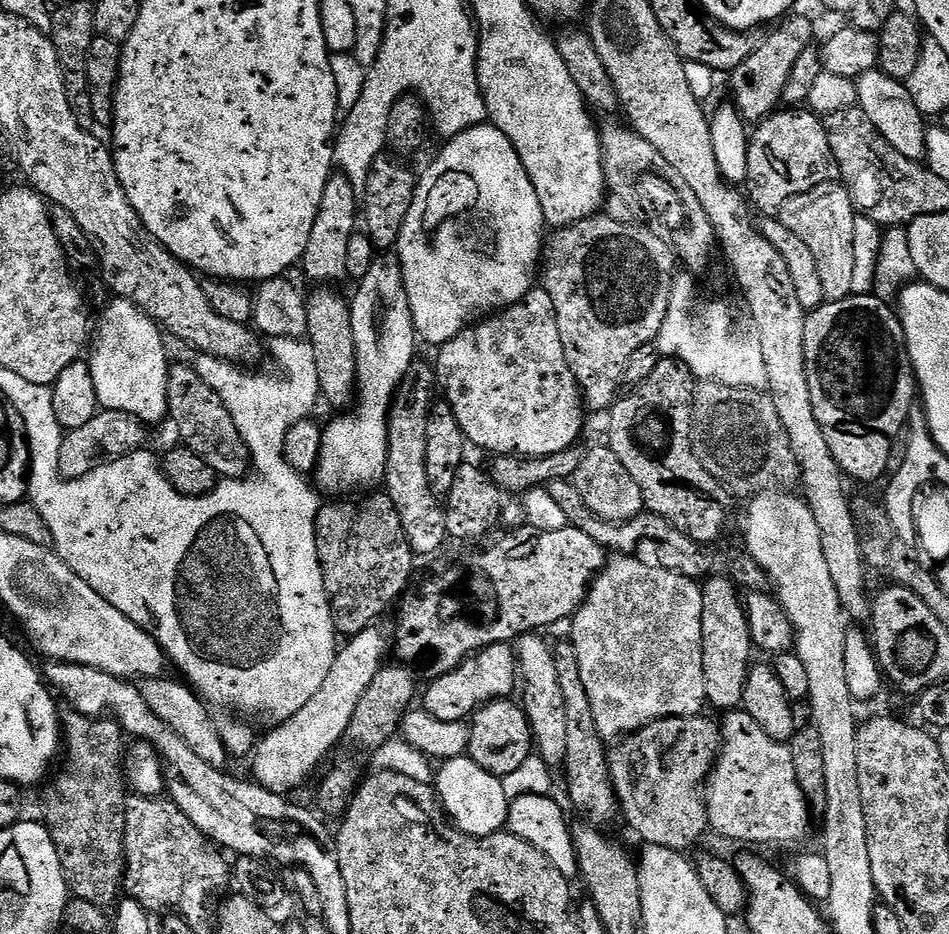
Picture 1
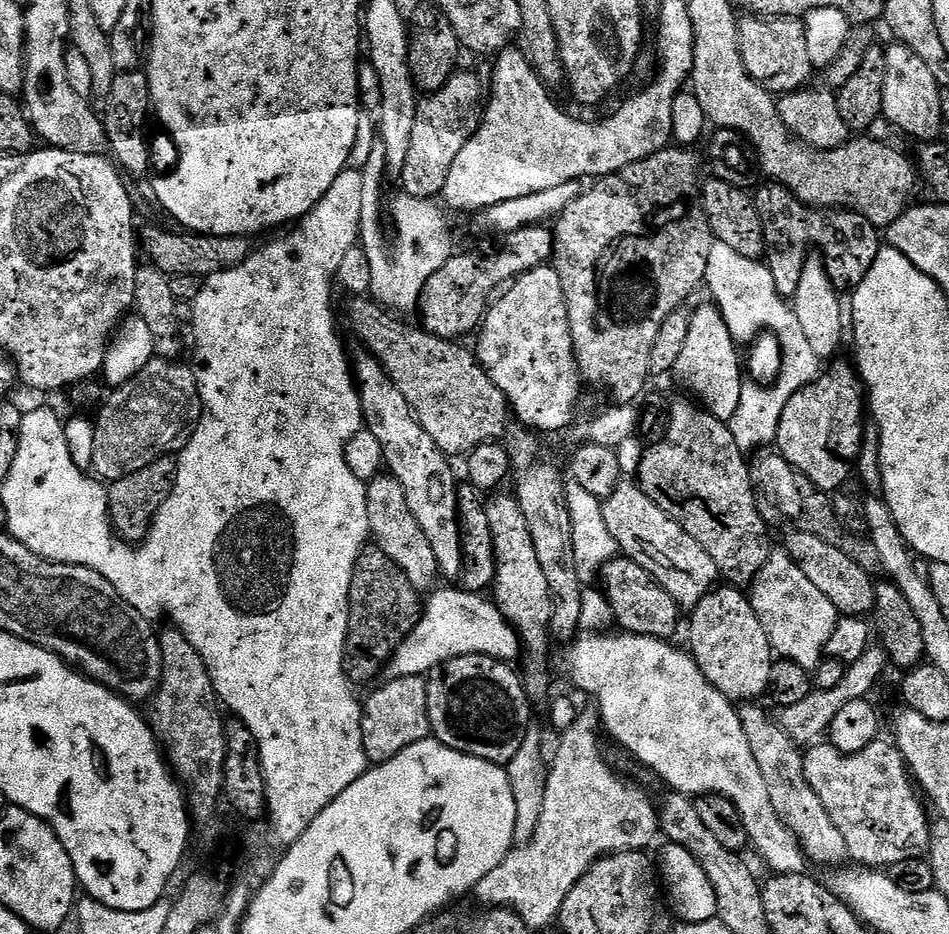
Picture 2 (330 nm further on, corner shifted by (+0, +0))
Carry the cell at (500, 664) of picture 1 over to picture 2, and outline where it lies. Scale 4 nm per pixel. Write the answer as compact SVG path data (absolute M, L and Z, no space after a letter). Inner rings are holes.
M397 676L372 692L362 704L362 742L373 765L385 764L406 746L429 739L428 681L423 676Z

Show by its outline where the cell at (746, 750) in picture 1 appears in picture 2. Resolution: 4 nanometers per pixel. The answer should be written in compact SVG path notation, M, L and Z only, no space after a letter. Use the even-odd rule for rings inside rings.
M877 738L870 746L857 752L840 752L831 742L821 742L811 745L804 752L804 769L806 782L810 782L810 786L814 786L814 794L822 798L826 814L834 818L834 826L838 826L842 838L846 838L849 857L853 861L856 859L857 865L884 870L903 860L914 860L927 853L930 816L924 813L925 805L918 795L917 785L895 743L888 741L887 744L883 738Z

